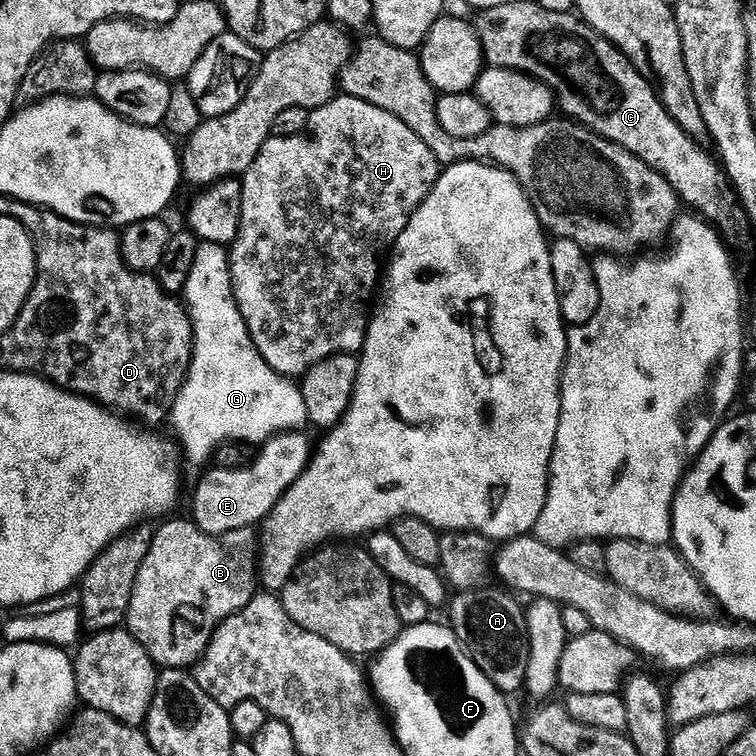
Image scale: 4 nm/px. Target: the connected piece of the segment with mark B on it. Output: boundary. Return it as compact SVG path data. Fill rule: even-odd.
M191 519L167 520L161 528L155 529L146 562L136 579L126 627L138 642L142 642L157 665L188 670L200 663L216 628L229 616L242 611L258 595L258 536L252 528L211 536Z

